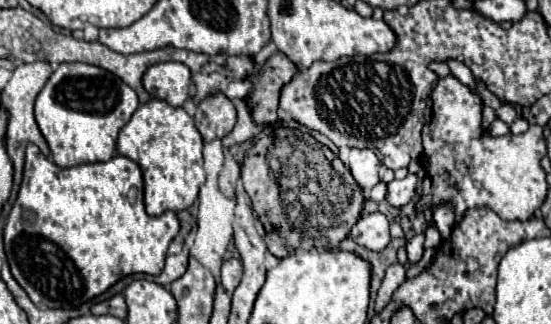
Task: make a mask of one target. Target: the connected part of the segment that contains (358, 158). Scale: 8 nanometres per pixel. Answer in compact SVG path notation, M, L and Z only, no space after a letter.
M356 147L350 149L348 167L350 167L354 179L358 179L358 185L362 185L364 189L372 189L380 181L380 177L378 177L380 161L378 161L376 153L370 149L356 149Z

